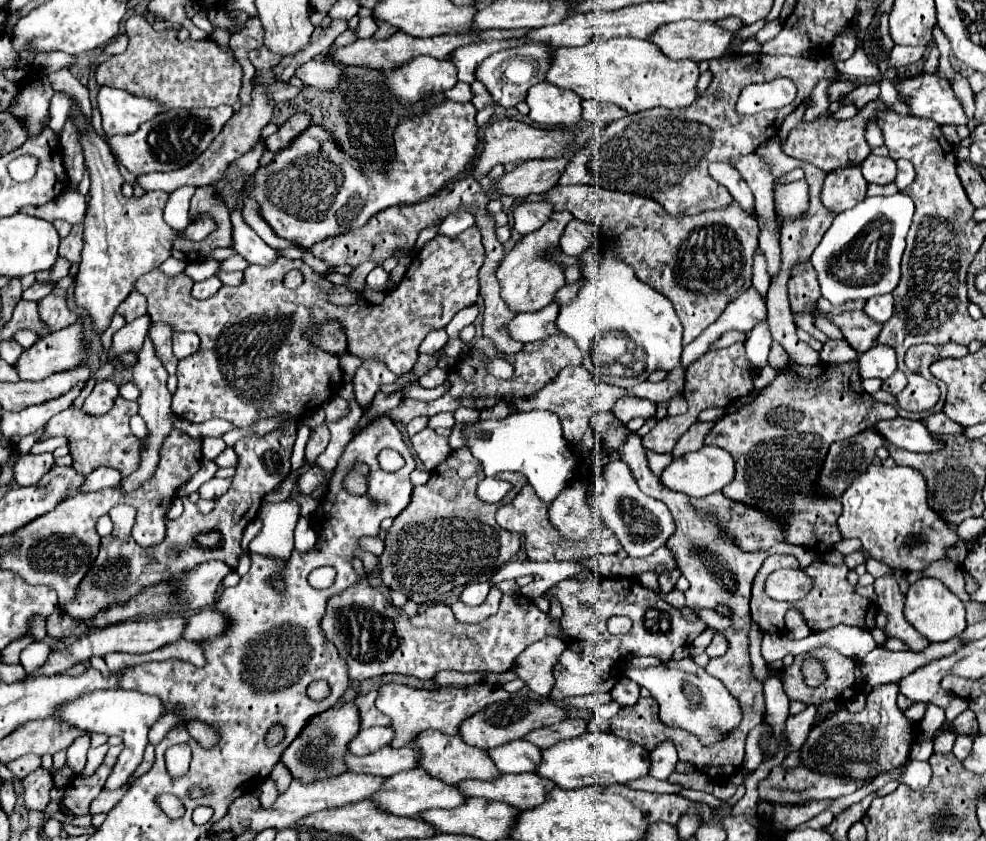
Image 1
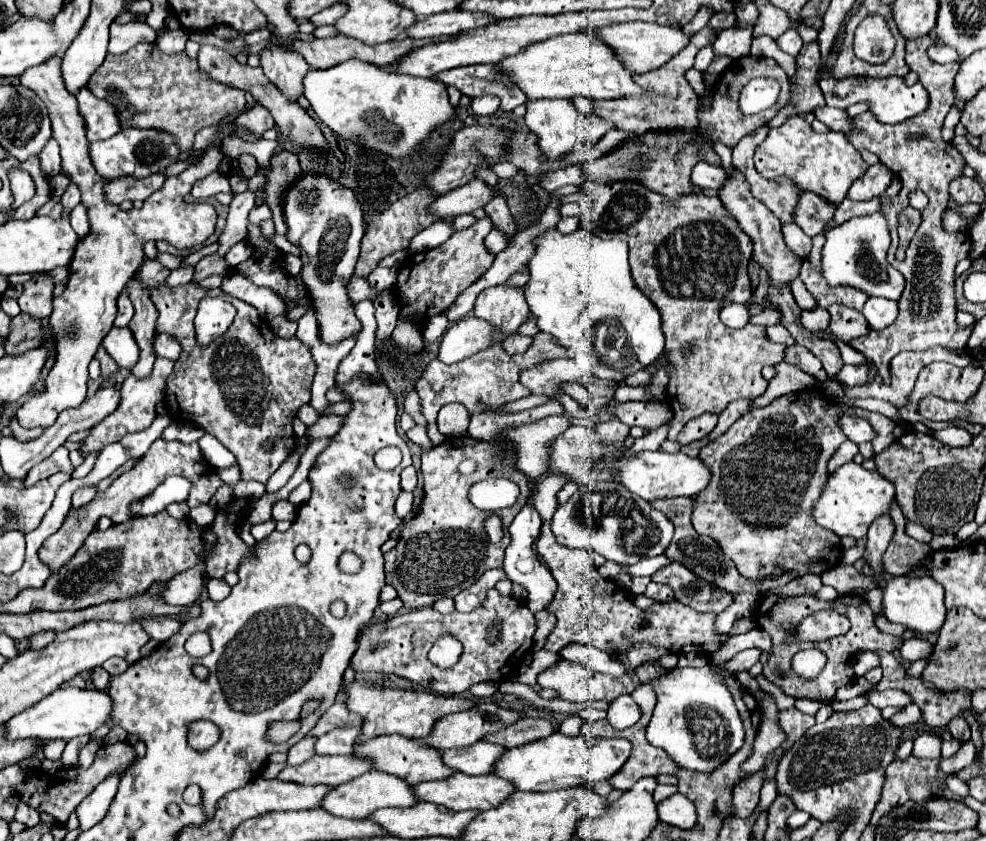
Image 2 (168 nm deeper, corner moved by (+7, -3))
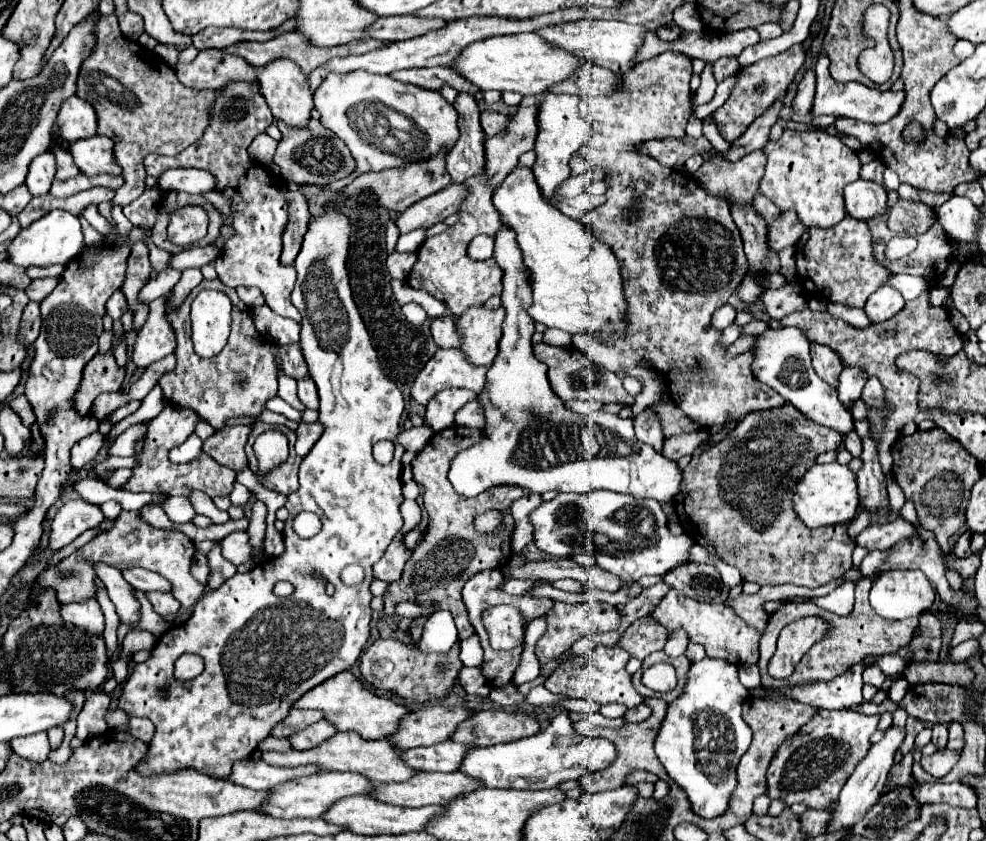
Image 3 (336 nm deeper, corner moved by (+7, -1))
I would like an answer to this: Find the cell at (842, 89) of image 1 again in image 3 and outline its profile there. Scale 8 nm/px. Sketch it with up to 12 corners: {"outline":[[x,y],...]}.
{"outline":[[825,51],[815,67],[813,115],[865,123],[893,119],[905,91],[875,91],[829,75]]}

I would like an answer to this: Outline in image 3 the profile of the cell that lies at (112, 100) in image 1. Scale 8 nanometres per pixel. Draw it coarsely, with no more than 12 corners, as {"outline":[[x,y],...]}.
{"outline":[[73,95],[53,131],[67,143],[97,135],[97,113]]}

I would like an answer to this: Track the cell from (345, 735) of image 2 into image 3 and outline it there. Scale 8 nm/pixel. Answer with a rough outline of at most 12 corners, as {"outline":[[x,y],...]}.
{"outline":[[319,721],[295,737],[297,751],[315,749],[337,733],[329,721]]}

